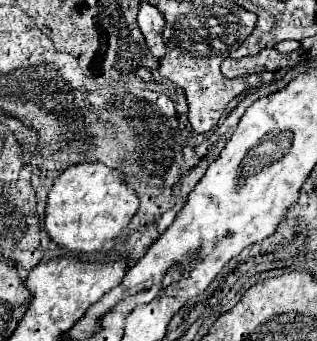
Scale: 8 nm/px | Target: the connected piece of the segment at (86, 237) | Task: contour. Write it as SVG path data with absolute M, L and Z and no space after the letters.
M80 163L72 165L72 169L66 169L52 185L46 201L46 233L54 243L68 251L76 253L96 253L104 249L104 243L114 241L122 235L122 231L128 227L132 217L138 211L138 197L132 187L126 185L122 179L122 173L116 169L110 169L102 163Z

